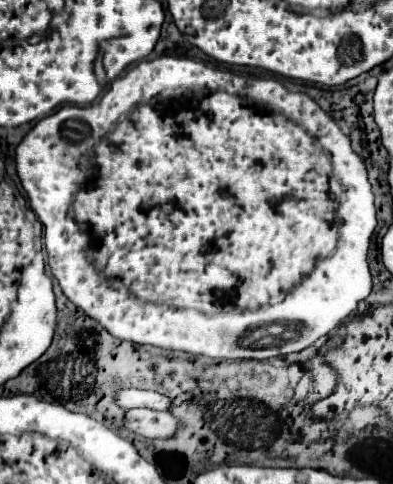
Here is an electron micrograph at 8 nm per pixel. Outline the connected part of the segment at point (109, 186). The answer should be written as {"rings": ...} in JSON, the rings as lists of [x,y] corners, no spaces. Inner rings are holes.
{"rings":[[[162,55],[162,57],[152,59],[152,61],[140,61],[124,77],[118,77],[112,83],[110,91],[102,97],[102,101],[98,101],[90,107],[66,105],[66,107],[58,109],[54,115],[36,123],[36,127],[16,147],[16,169],[18,169],[18,177],[22,181],[24,191],[28,193],[30,207],[36,213],[36,217],[40,219],[40,223],[44,225],[44,245],[48,251],[48,265],[50,265],[52,275],[58,279],[64,295],[76,307],[80,307],[88,317],[94,317],[106,331],[110,331],[118,339],[132,341],[132,343],[156,345],[156,347],[164,347],[164,349],[180,349],[186,353],[206,353],[206,349],[210,349],[210,353],[216,359],[270,359],[270,357],[288,355],[288,353],[296,353],[296,351],[310,347],[318,337],[326,335],[338,323],[342,323],[350,315],[350,311],[354,311],[358,307],[358,303],[362,299],[366,299],[372,291],[372,277],[370,277],[366,257],[368,257],[370,237],[372,237],[374,227],[376,227],[376,209],[374,209],[372,187],[370,187],[368,177],[366,177],[366,165],[352,151],[350,139],[312,101],[312,98],[305,93],[290,92],[280,80],[272,76],[261,79],[240,77],[240,75],[234,75],[230,71],[222,71],[222,69],[204,65],[204,63],[194,61],[194,59],[182,59],[182,57],[172,57],[172,55]],[[122,115],[128,115],[128,117],[118,123],[118,119]],[[80,159],[88,159],[88,171],[92,171],[90,179],[88,179],[88,173],[82,171]],[[138,185],[146,185],[146,189],[150,189],[150,193],[138,193],[138,219],[136,219],[136,215],[130,215],[128,201],[120,199],[120,197],[122,197],[122,193],[126,193],[126,189],[138,189]],[[180,185],[186,185],[186,187],[182,187],[184,189],[182,191],[182,205],[178,203]],[[182,221],[190,223],[190,229],[188,229],[188,225],[186,227],[172,225],[172,223],[182,223]],[[276,225],[282,225],[280,235],[276,235]],[[326,253],[332,253],[332,255],[328,259],[324,259]],[[114,269],[126,271],[126,285],[130,285],[130,287],[122,285],[122,281],[114,281],[114,277],[118,277],[118,273],[114,273]],[[272,323],[282,325],[284,331],[264,331]]]}

